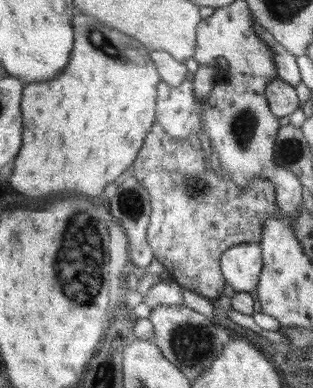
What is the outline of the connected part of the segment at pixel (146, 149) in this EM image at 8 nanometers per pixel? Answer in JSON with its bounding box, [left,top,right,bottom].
[131,122,278,303]

